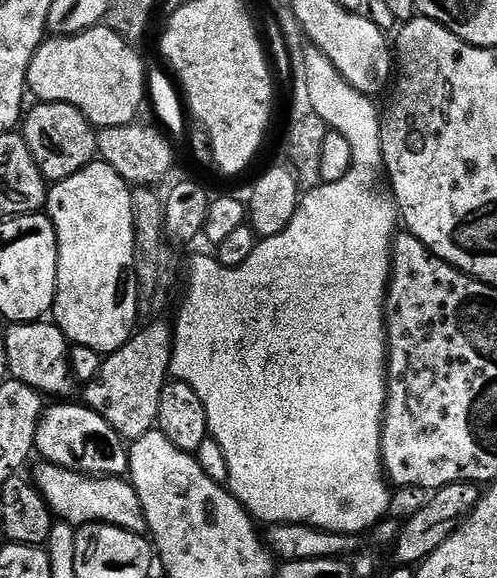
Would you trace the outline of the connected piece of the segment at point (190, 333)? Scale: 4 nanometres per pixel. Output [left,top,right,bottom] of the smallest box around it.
[170,51,400,534]

